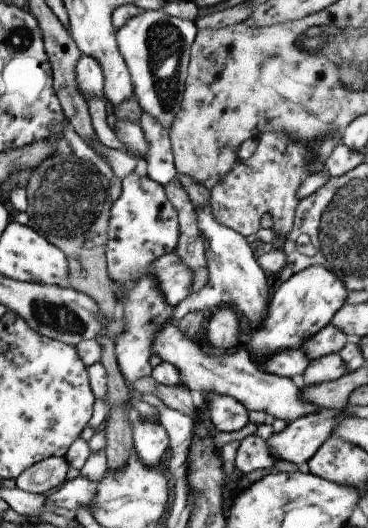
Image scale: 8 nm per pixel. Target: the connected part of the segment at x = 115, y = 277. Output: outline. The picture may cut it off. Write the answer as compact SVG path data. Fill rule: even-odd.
M133 172L121 180L120 195L111 203L104 257L118 306L117 316L122 319L122 333L115 338L115 355L127 385L150 376L152 339L174 315L174 307L168 305L156 285L156 277L152 277L151 265L160 255L173 252L178 229L176 211L162 186Z

